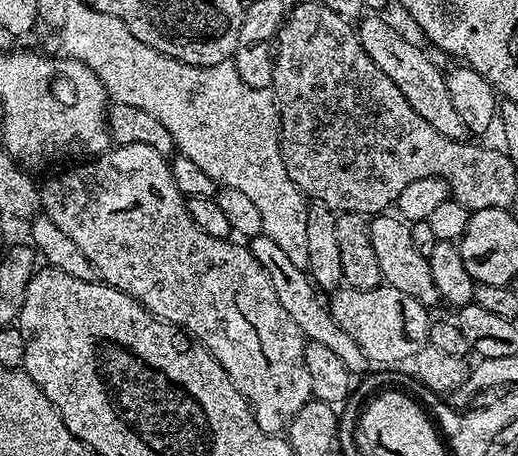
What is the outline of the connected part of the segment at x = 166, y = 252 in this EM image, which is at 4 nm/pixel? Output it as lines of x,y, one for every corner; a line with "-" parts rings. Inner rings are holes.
145,143
115,145
107,152
76,165
79,165
76,169
67,169
64,173
49,178
47,182
42,182
42,212
49,219
53,219
53,223
57,223
57,227
61,227
61,231
65,231
65,235
69,235
73,243
77,243
77,247
81,247
81,252
88,257
89,263
93,263
93,267
99,273
99,281
102,284
112,285
117,291
137,299
137,303
144,305
155,317
176,325
178,329
186,331
196,341
202,343
217,359
217,363
221,363
221,367
227,372
227,378
235,384
237,391
241,391
241,395
251,404
251,410
257,419
257,427
261,427
261,431
266,433
282,434
287,424
297,415
297,411
301,411
301,407
305,407
305,403
312,400
312,396
309,371
305,367
303,332
297,327
297,323
293,323
293,319
289,319
289,311
281,307
281,299
277,299
277,291
273,287
273,279
269,279
269,271
265,271
265,267
261,267
257,259
253,259
246,244
235,239
213,239
213,235
205,235
205,231
201,231
201,227
193,223
187,210
187,197
178,190
168,158
153,151
153,147
145,147

